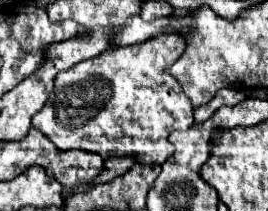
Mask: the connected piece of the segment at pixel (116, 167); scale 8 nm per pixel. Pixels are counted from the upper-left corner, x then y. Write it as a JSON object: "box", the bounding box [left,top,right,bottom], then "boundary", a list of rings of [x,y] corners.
{"box":[98,155,136,183],"boundary":[[[132,155],[106,159],[106,171],[102,171],[102,179],[98,179],[98,183],[108,183],[108,181],[112,181],[112,179],[124,175],[134,163],[136,163],[136,161],[134,161]]]}

